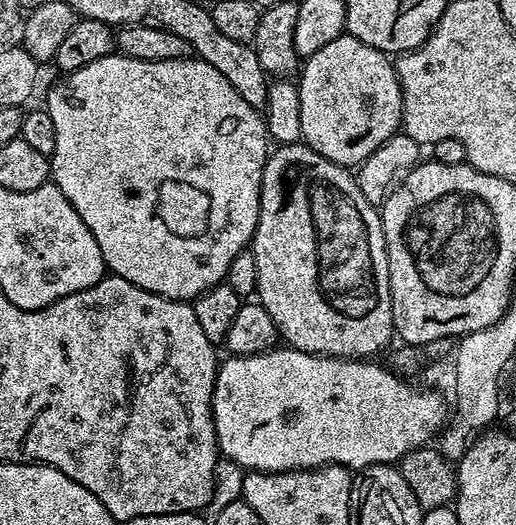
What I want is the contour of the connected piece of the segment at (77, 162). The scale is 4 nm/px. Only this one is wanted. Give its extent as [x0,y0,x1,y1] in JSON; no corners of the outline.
[45,55,269,302]

